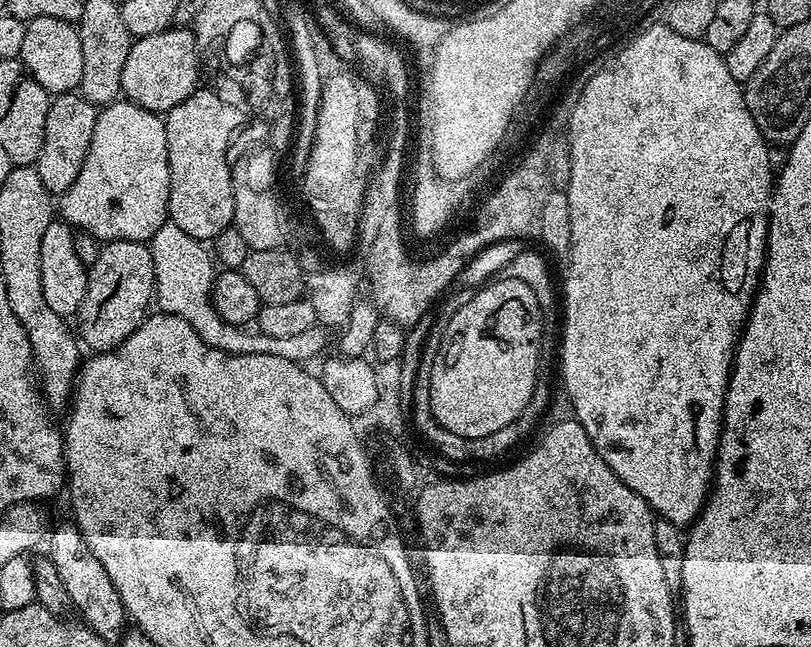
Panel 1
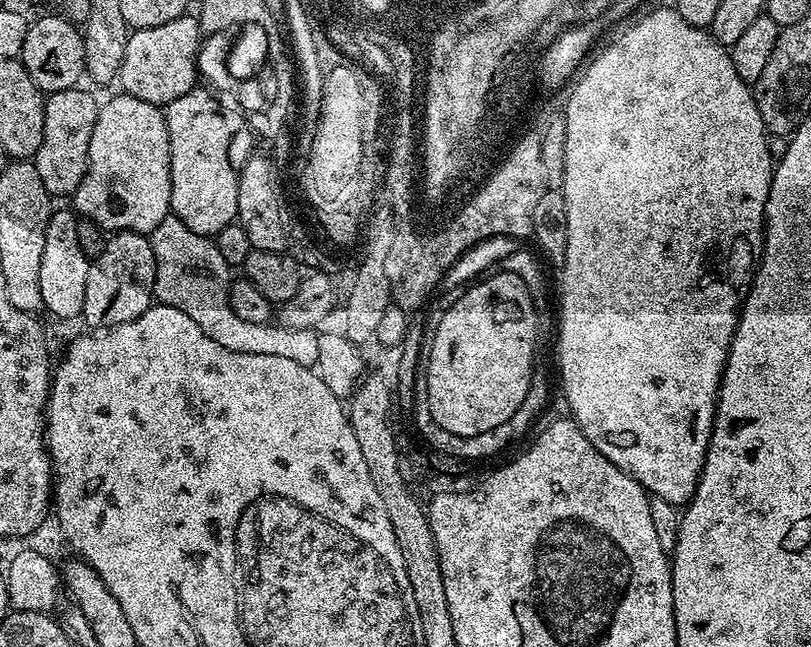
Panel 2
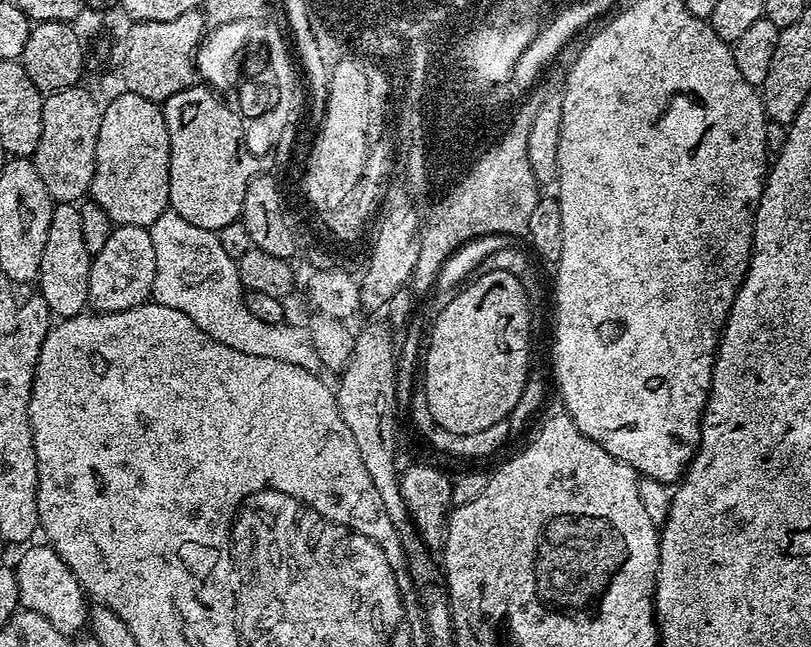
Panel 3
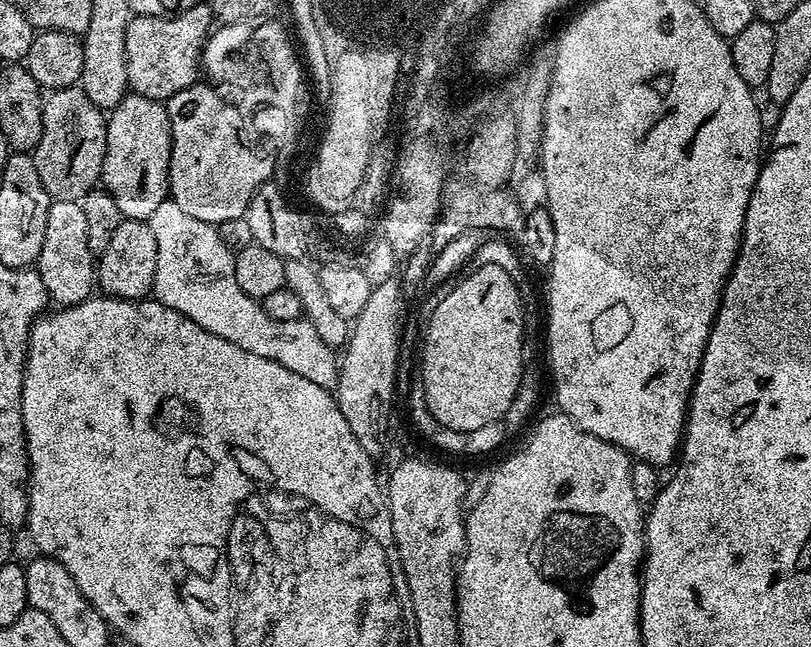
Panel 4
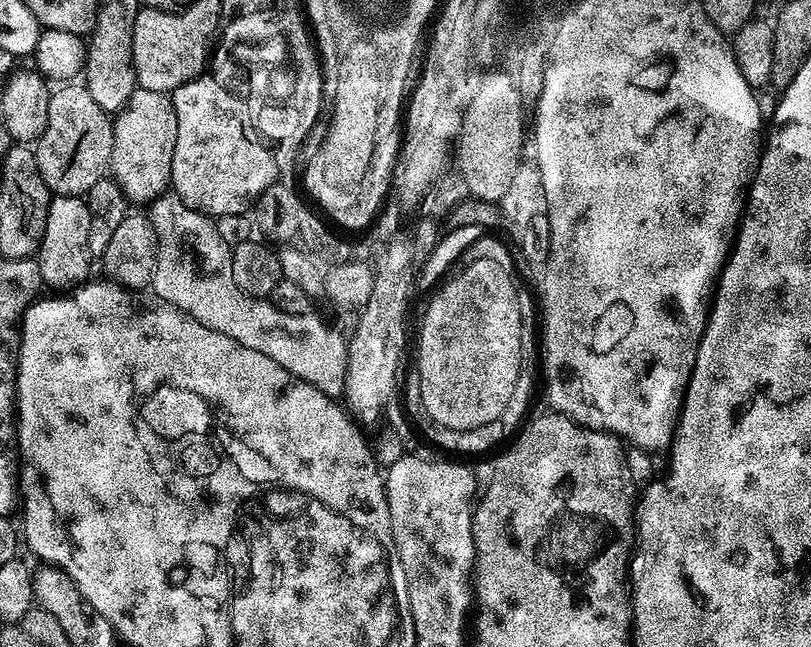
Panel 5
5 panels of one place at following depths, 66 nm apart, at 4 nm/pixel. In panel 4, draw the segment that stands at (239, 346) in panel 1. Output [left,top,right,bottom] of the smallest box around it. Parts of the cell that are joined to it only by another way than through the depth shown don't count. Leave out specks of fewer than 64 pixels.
[148,198,340,389]

